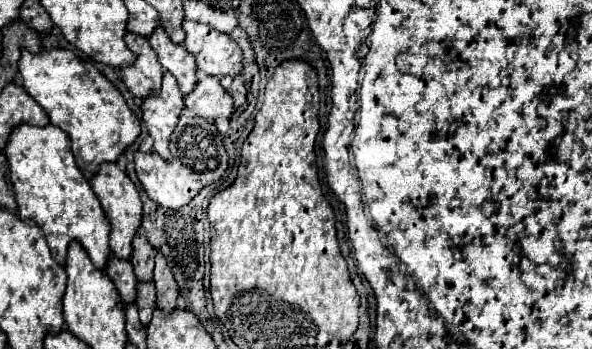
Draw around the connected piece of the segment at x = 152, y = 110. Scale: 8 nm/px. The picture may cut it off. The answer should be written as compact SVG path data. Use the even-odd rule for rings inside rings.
M164 73L160 91L154 91L148 97L144 97L142 107L140 107L142 121L154 139L154 151L160 153L164 159L172 157L168 151L168 139L184 107L182 97L184 95L180 93L174 77L170 73Z

